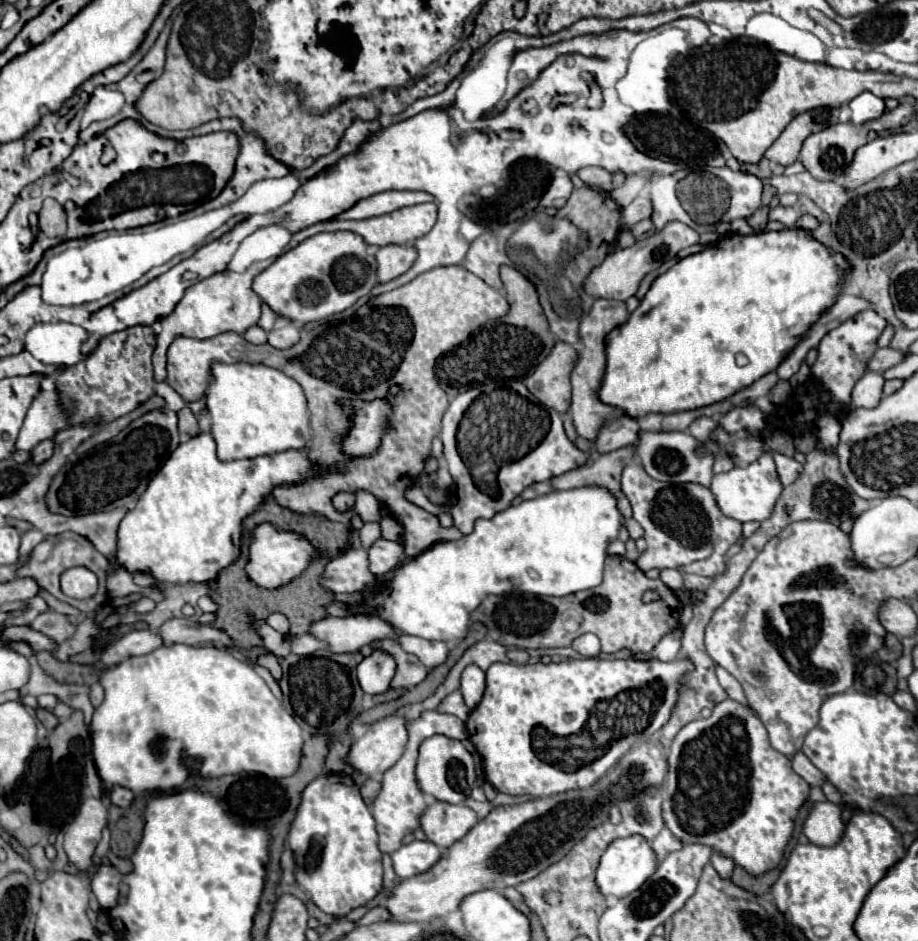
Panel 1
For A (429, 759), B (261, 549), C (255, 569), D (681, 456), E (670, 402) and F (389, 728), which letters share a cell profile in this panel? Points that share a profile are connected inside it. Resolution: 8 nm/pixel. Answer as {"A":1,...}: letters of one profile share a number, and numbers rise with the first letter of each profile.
{"A":1,"B":2,"C":2,"D":3,"E":4,"F":5}

